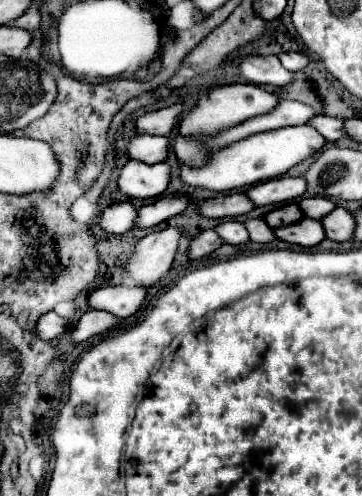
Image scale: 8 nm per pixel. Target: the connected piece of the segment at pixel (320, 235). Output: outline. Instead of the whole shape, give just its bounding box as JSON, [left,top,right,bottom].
[275,218,325,248]

